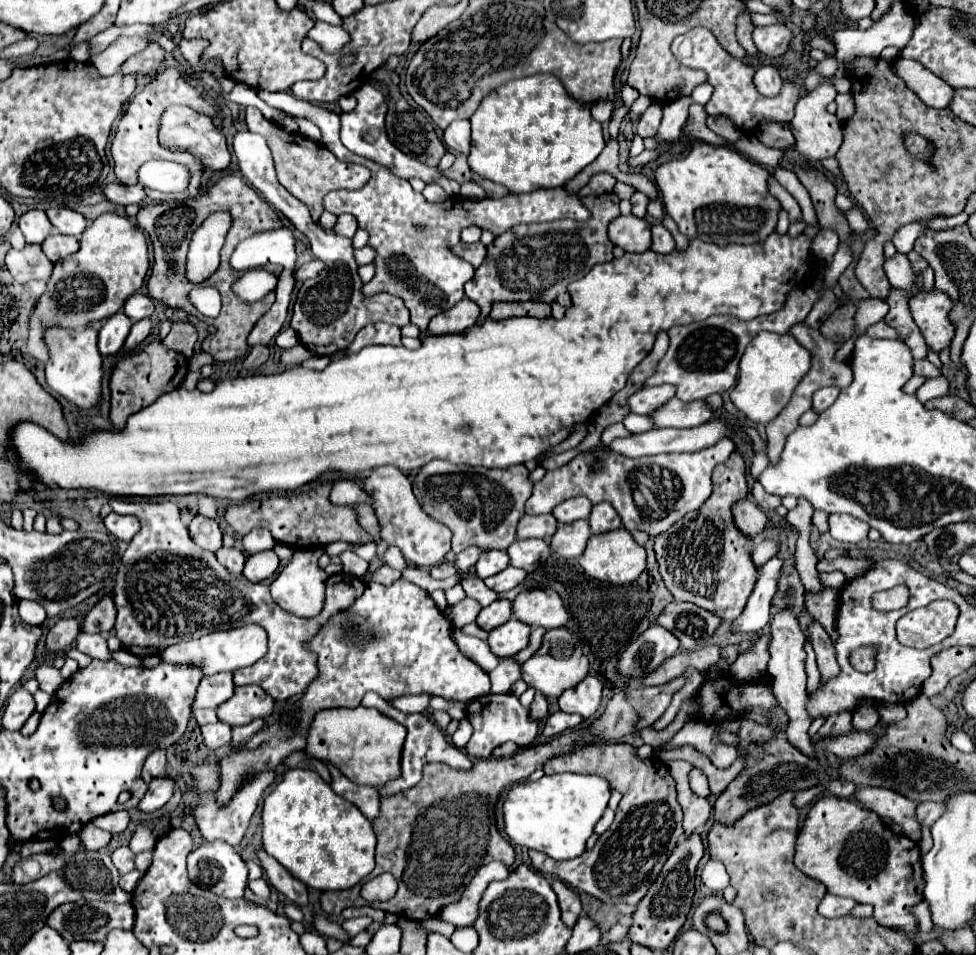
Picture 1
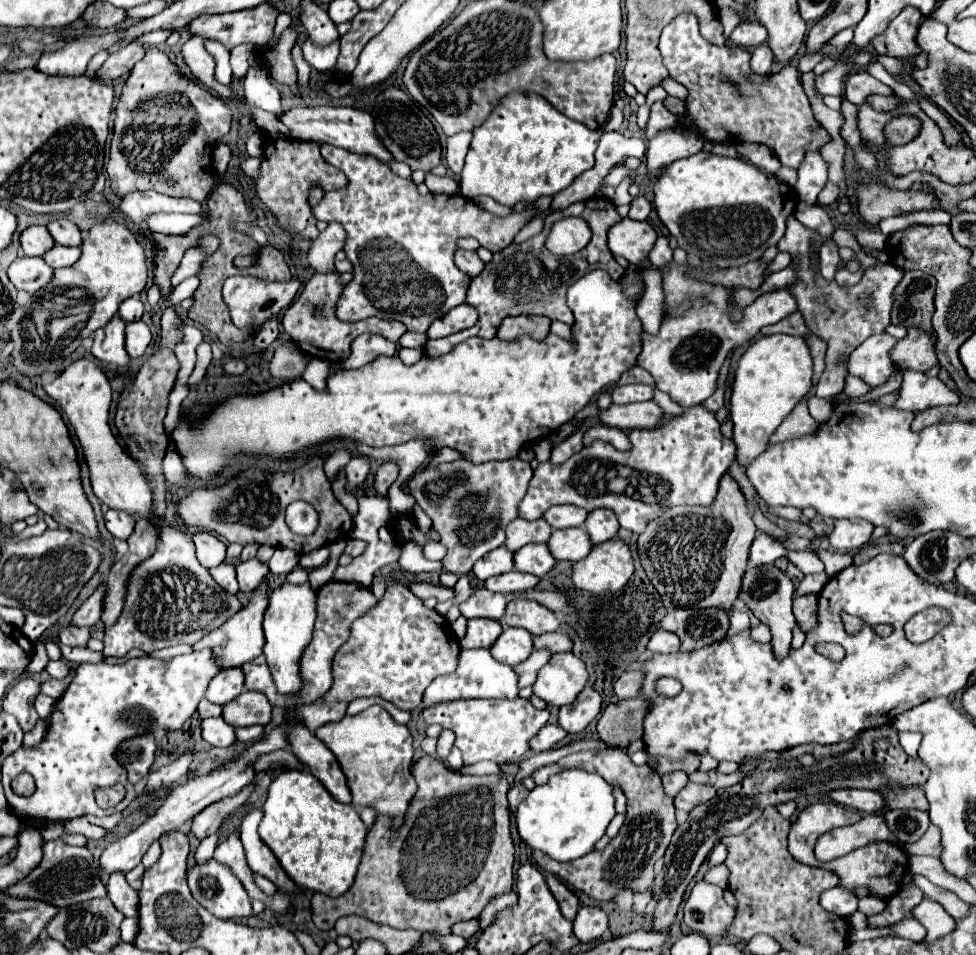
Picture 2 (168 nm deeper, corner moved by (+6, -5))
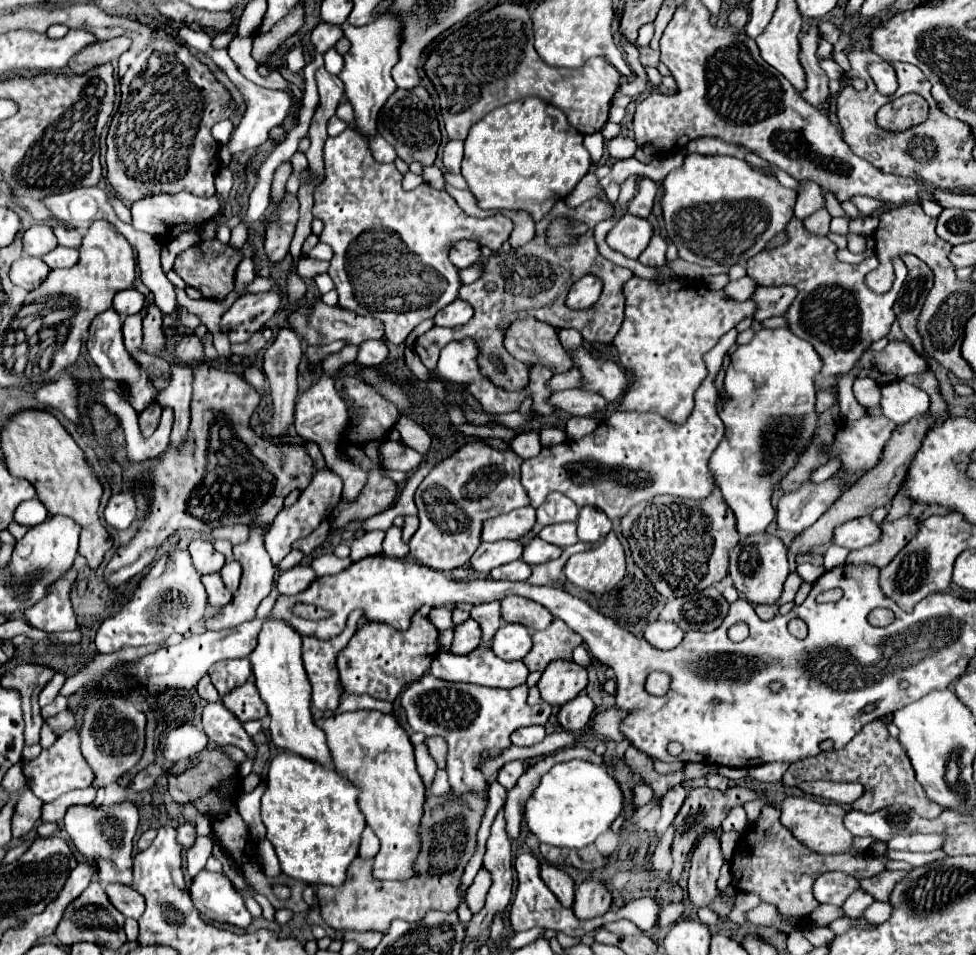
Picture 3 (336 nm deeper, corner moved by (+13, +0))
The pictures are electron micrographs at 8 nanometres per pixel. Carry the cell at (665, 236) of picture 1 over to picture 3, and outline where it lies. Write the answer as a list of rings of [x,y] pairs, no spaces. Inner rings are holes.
[[[654,235],[650,239],[650,245],[640,255],[640,263],[650,267],[664,267],[666,265],[666,243],[660,235]]]

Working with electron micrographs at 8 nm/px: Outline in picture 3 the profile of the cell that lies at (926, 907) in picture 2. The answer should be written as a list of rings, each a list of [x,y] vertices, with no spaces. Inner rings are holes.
[[[874,901],[866,911],[864,911],[864,919],[872,921],[872,923],[886,923],[892,915],[892,905],[890,903],[880,903]]]

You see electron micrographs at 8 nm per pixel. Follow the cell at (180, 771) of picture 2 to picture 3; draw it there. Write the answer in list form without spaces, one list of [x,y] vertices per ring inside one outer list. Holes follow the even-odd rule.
[[[182,725],[174,731],[170,731],[164,747],[164,757],[168,763],[190,759],[192,755],[200,753],[208,745],[206,733],[202,733],[194,725]]]

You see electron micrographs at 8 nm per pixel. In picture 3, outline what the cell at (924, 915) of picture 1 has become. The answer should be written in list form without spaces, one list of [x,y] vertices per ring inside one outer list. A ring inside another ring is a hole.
[[[764,807],[758,821],[756,831],[750,827],[744,835],[740,845],[736,847],[732,863],[732,887],[740,893],[756,893],[760,895],[762,903],[770,903],[778,909],[780,915],[792,917],[808,925],[810,915],[820,903],[812,895],[814,881],[824,875],[826,871],[842,871],[846,875],[854,875],[856,879],[866,879],[882,873],[886,863],[890,861],[886,855],[874,859],[850,859],[850,855],[814,855],[806,851],[802,843],[798,843],[790,831],[780,823],[780,811],[774,807]]]

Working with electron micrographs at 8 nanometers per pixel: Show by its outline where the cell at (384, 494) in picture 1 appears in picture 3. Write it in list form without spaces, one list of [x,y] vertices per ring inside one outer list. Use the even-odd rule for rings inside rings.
[[[384,441],[382,447],[378,449],[378,455],[382,459],[380,463],[382,463],[384,471],[410,473],[422,461],[422,455],[418,451],[414,451],[412,447],[406,447],[402,441]]]

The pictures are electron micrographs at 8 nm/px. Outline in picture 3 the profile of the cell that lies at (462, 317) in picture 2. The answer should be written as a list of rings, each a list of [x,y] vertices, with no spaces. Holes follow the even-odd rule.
[[[456,299],[454,303],[450,303],[442,311],[438,311],[438,315],[432,321],[434,321],[434,325],[440,325],[440,327],[458,327],[458,325],[468,323],[472,315],[474,315],[474,309],[470,307],[470,303]]]

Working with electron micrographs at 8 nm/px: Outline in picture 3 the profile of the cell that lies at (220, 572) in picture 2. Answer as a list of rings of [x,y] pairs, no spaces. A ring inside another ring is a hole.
[[[210,573],[210,575],[202,575],[202,583],[208,591],[208,601],[214,607],[224,607],[226,603],[230,603],[232,593],[226,589],[220,573]]]

